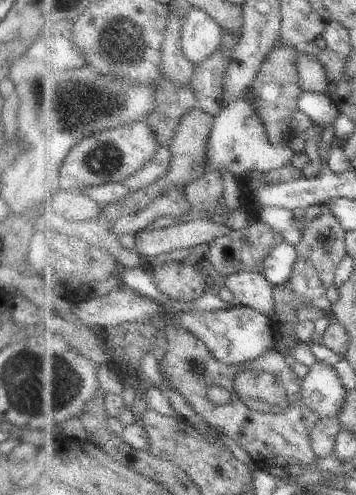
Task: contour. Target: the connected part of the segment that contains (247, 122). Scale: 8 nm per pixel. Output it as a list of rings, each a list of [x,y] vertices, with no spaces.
[[[248,88],[242,98],[238,98],[224,112],[217,115],[217,119],[208,142],[208,173],[222,170],[232,172],[234,177],[241,181],[242,174],[258,170],[258,172],[270,172],[293,164],[295,150],[289,146],[276,146],[268,134],[262,116],[260,106],[250,96],[253,88]]]

